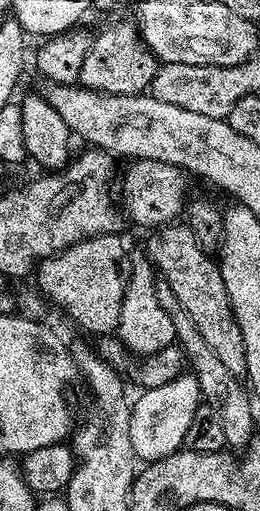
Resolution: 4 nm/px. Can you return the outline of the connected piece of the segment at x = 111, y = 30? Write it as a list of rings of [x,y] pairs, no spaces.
[[[133,21],[118,22],[93,35],[93,42],[80,68],[78,82],[101,94],[140,94],[149,91],[160,63],[143,42]]]

